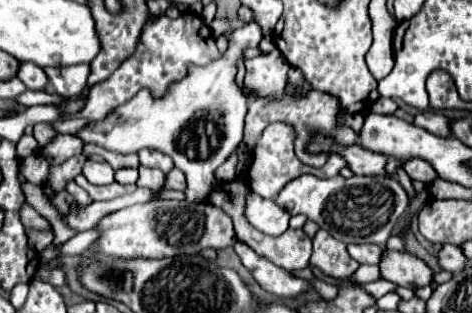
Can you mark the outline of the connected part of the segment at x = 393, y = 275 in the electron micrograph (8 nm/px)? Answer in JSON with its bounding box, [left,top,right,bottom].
[380,249,432,287]

